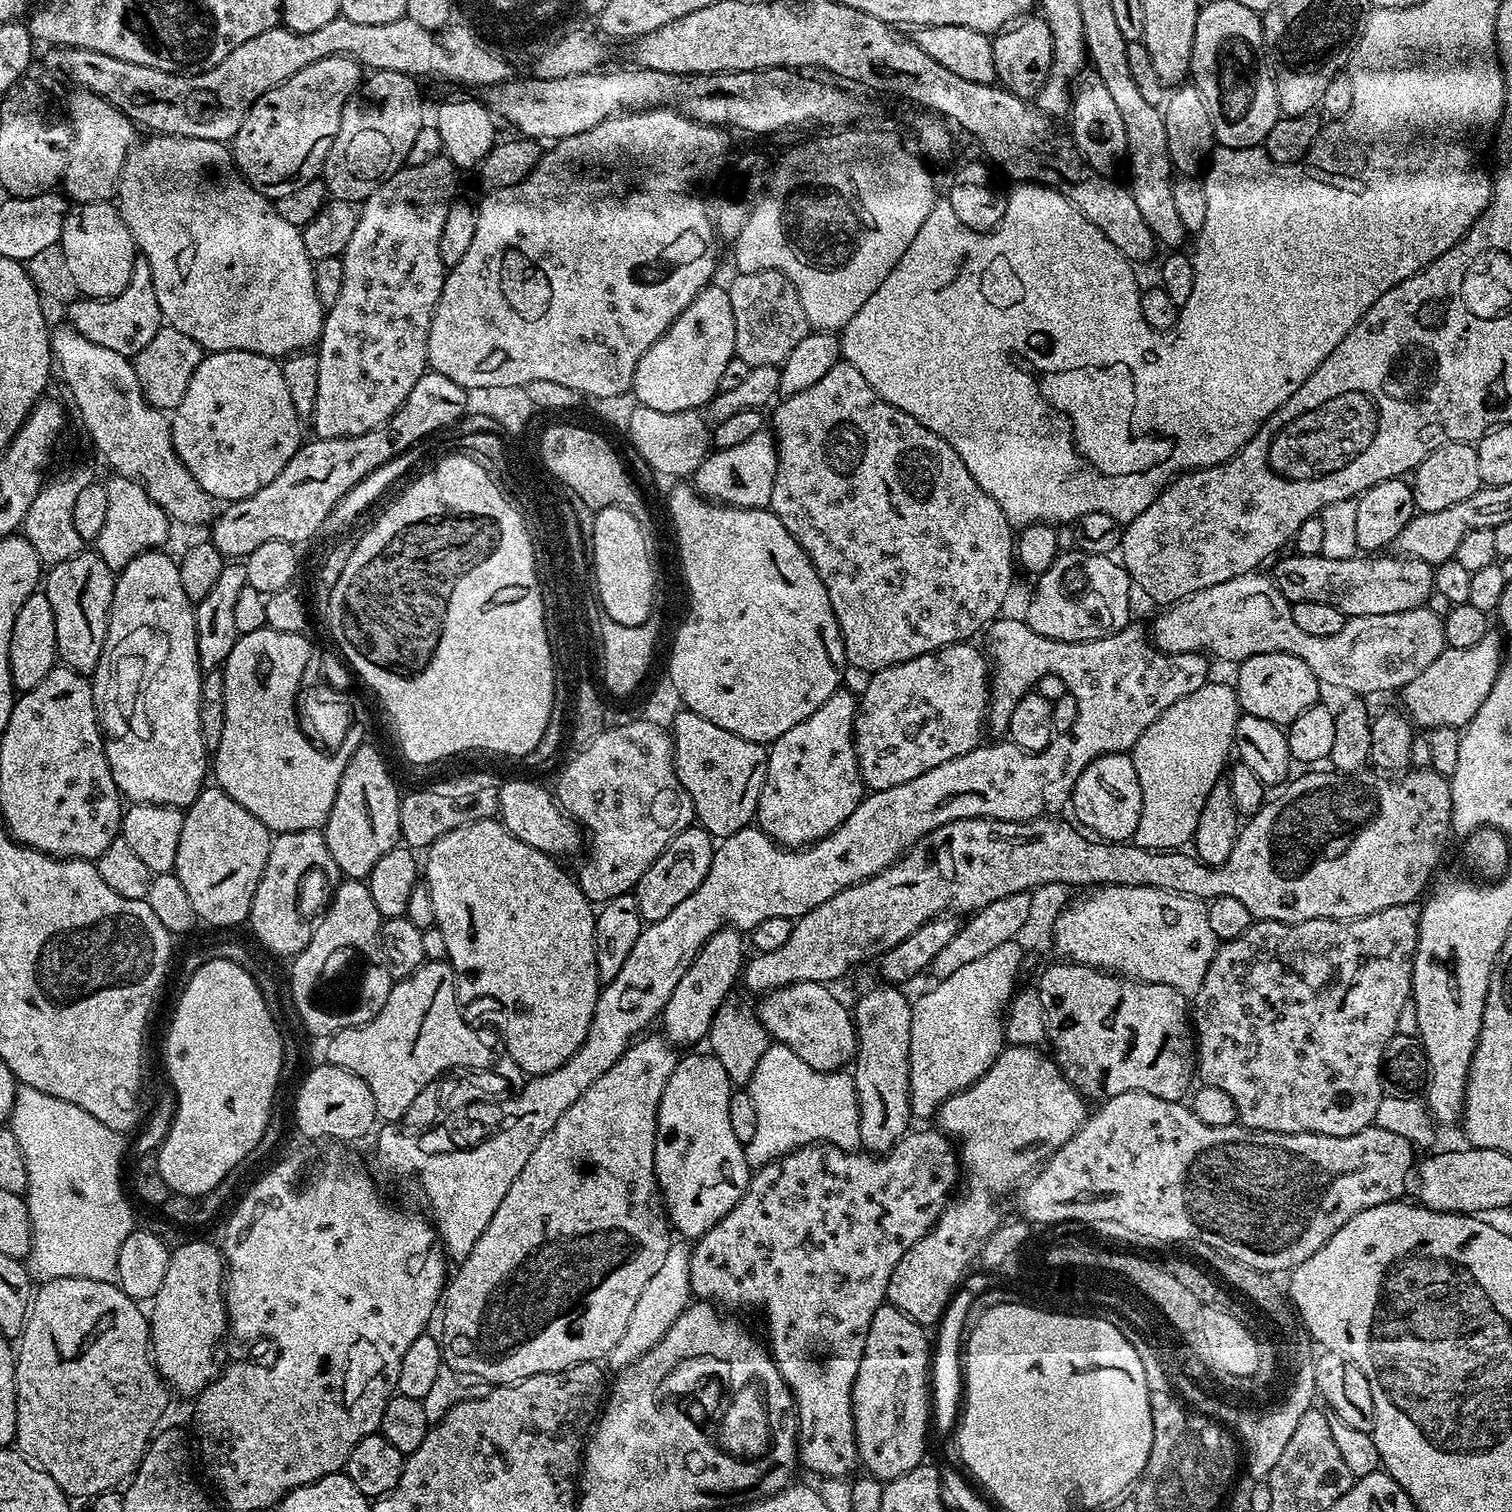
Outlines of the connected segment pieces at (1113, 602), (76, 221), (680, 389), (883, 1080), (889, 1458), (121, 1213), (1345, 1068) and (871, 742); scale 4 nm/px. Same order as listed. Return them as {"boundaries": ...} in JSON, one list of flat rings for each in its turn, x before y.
{"boundaries":[[[1071,551,1057,555,1050,570,1037,577,1024,619,1034,632,1052,640,1100,640,1130,622,1131,577,1113,557]],[[115,203,76,204,69,207,59,246,62,254,66,254,74,286,78,286,81,297,88,300,109,300,126,290,138,249]],[[716,282,700,289,695,298,680,311,668,329,652,343,640,356,633,372,631,391,643,407,663,412,690,412,707,406,713,396,720,391,722,373,726,362,736,355,736,335,734,334,734,310,730,306,727,287,719,288]],[[882,986,884,988,876,988,872,993,866,995,858,1004,855,1012,854,1008,854,1026,857,1030,856,1042,857,1051,854,1058,856,1064,856,1072,854,1071,854,1079,856,1081,856,1103,860,1109,860,1143,869,1153,884,1154,891,1150,899,1143,901,1136,909,1131,910,1125,908,1120,913,1119,912,1108,908,1105,908,1051,910,1050,910,1022,912,1021,912,1004,909,997,903,995,899,987]],[[885,1302,880,1305,880,1309,874,1314,874,1318,870,1322,870,1330,864,1339,864,1352,861,1354,860,1364,857,1366,857,1374,852,1382,852,1426,853,1430,856,1431,856,1455,859,1463,861,1465,864,1463,863,1471,867,1475,876,1477,881,1482,898,1478,925,1463,926,1460,924,1451,928,1448,928,1424,930,1428,930,1417,934,1412,933,1405,930,1403,930,1369,934,1363,934,1356,930,1351,930,1340,928,1344,928,1336,924,1332,927,1332,925,1325,914,1322,906,1314,899,1312,893,1304]],[[25,1084,15,1089,10,1127,14,1138,18,1138,28,1175,26,1199,32,1235,26,1264,31,1275,40,1282,85,1276,98,1282,113,1283,116,1280,118,1250,122,1250,122,1242,126,1242,134,1230,132,1208,120,1185,125,1137,110,1130,110,1126,98,1122,98,1118,86,1114,86,1110,74,1106,74,1102,42,1094,42,1090,34,1090]],[[1399,904,1384,908,1381,912,1374,912,1369,916,1358,916,1355,920,1303,920,1297,924,1287,924,1281,920,1256,920,1240,936,1232,940,1225,940,1217,947,1210,966,1206,970,1206,978,1202,978,1202,986,1190,1000,1190,1019,1194,1025,1194,1044,1198,1049,1198,1076,1203,1083,1218,1086,1218,1090,1226,1090,1226,1094,1230,1094,1236,1107,1237,1121,1243,1127,1258,1132,1272,1132,1272,1108,1276,1108,1276,1100,1284,1100,1284,1096,1296,1096,1296,1124,1304,1124,1306,1131,1308,1131,1308,1124,1312,1124,1312,1128,1344,1128,1345,1134,1349,1136,1369,1127,1375,1121,1378,1102,1382,1099,1380,1063,1384,1057,1386,1046,1392,1041,1392,1037,1397,1035,1399,1028,1396,1027,1400,1024,1404,1003,1407,1005,1412,995,1412,961,1416,955,1416,941,1418,939,1418,916,1415,911,1412,913,1412,910,1411,907]],[[965,642,963,644,952,644,949,648,940,648,936,652,931,652,930,654,922,654,918,658,910,658,906,662,902,662,901,664,895,664,894,666,890,666,889,668,883,668,880,672,871,673,867,677,868,685,864,688,864,693,859,693,858,696,858,703,856,705,856,715,852,722,852,738,854,741,854,747,856,750,856,766,858,769,858,776,859,779,862,781,863,787,865,789,871,790,872,792,881,792,882,790,886,790,887,788,893,788,894,786,898,786,902,782,910,782,914,778,918,778,924,773,926,770,930,770,934,766,938,766,942,762,946,762,947,760,954,759,955,756,965,756,968,752,973,751,977,747,976,744,980,740,980,724,982,728,982,723,985,721,986,718,986,707,988,704,988,684,986,681,986,660,985,657,981,654,981,651,978,651,975,648,975,643,972,642]]]}

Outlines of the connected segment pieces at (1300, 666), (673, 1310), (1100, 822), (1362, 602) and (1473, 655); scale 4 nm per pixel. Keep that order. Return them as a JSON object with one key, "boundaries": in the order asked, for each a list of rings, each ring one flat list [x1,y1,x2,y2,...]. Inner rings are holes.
{"boundaries":[[[1264,653,1242,662,1234,687,1236,700,1247,715,1287,726,1302,710,1320,700,1322,683,1301,658,1286,653]],[[673,1242,670,1250,666,1250,666,1258,662,1261,662,1266,658,1269,658,1274,646,1282,642,1289,638,1303,634,1306,634,1311,630,1313,630,1322,626,1326,626,1334,617,1342,612,1349,611,1359,616,1359,620,1366,634,1360,656,1343,660,1337,664,1336,665,1330,680,1316,680,1313,689,1305,690,1293,692,1292,692,1279,690,1270,692,1269,692,1257,689,1245,680,1244,684,1242]],[[1105,751,1093,756,1074,782,1071,804,1072,812,1076,815,1075,823,1081,829,1089,828,1097,832,1101,836,1099,839,1104,842,1131,841,1136,833,1137,817,1142,814,1142,794,1138,790,1131,755]],[[1291,554,1285,560,1277,559,1274,564,1273,570,1273,583,1276,584,1278,590,1288,599,1291,605,1297,604,1298,602,1326,602,1330,606,1334,606,1340,612,1343,612,1345,617,1354,617,1362,615,1393,615,1396,612,1410,611,1411,608,1421,607,1425,603,1424,600,1429,595,1433,595,1434,589,1436,587,1436,574,1433,568,1433,565,1428,564,1426,561,1422,561,1417,558,1405,558,1403,560,1400,556,1378,556,1382,554,1372,554,1369,560,1363,560,1360,554,1355,554,1349,557,1348,560,1331,560,1328,557,1324,557,1321,554,1315,556,1302,556,1299,554]],[[1496,634,1482,638,1478,646,1445,647,1430,666,1402,689,1414,720,1416,715,1415,723,1447,726,1452,730,1463,729,1474,718,1474,714,1478,714,1478,706,1486,702,1486,694,1490,694,1496,676,1501,672,1501,665,1500,640]]]}

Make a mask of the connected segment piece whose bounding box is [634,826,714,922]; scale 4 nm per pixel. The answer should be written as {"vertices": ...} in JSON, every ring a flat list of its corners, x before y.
{"vertices":[[685,827,660,851,660,856,644,868,642,878,634,889,640,919,644,922,666,918,678,902,683,902,694,890,698,890,698,886,702,886,702,878,706,878,712,861,714,840,702,827]]}

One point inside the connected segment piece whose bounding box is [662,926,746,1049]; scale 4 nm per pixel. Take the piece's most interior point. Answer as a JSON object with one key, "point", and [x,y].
{"point":[688,1013]}

